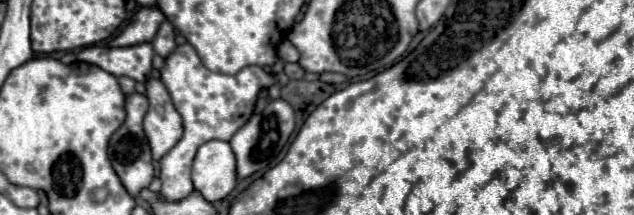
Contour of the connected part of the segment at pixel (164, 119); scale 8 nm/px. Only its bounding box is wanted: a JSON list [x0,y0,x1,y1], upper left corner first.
[144,80,182,160]

